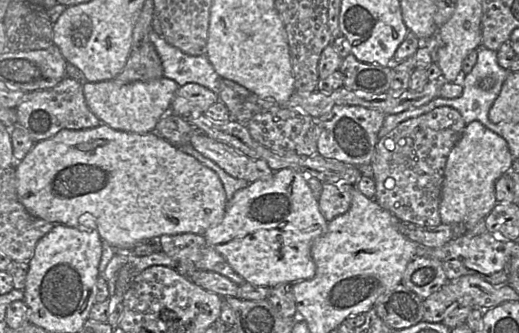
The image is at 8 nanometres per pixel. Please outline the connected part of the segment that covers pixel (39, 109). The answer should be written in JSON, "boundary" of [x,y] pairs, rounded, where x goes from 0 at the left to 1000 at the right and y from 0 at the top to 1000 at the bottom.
{"boundary":[[[133,231],[100,264],[50,276],[31,318],[31,336],[33,372],[54,393],[66,426],[94,417],[121,387],[156,390],[195,372],[166,312],[160,252]]]}

